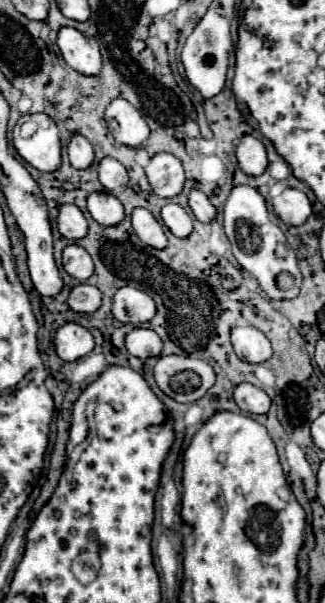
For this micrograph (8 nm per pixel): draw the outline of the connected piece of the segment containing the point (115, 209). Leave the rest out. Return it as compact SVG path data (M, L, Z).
M93 192L87 198L87 210L101 226L117 226L125 218L121 202L111 192Z

